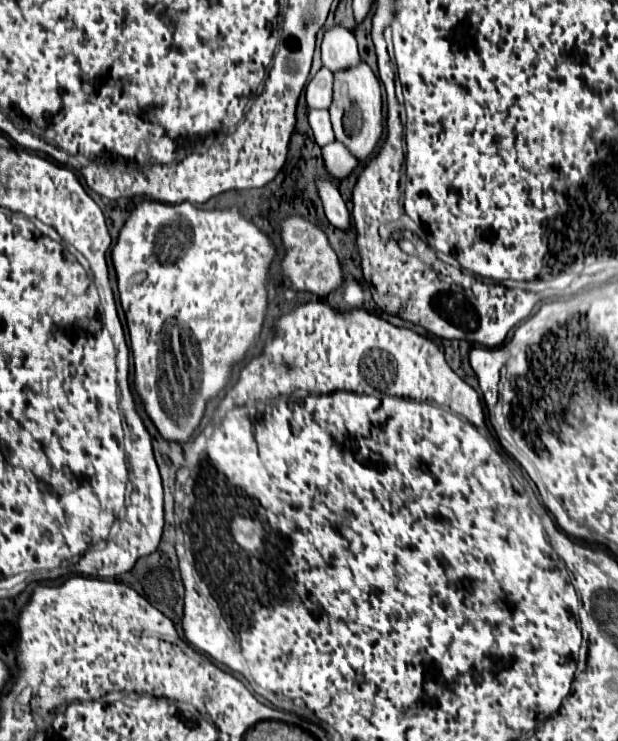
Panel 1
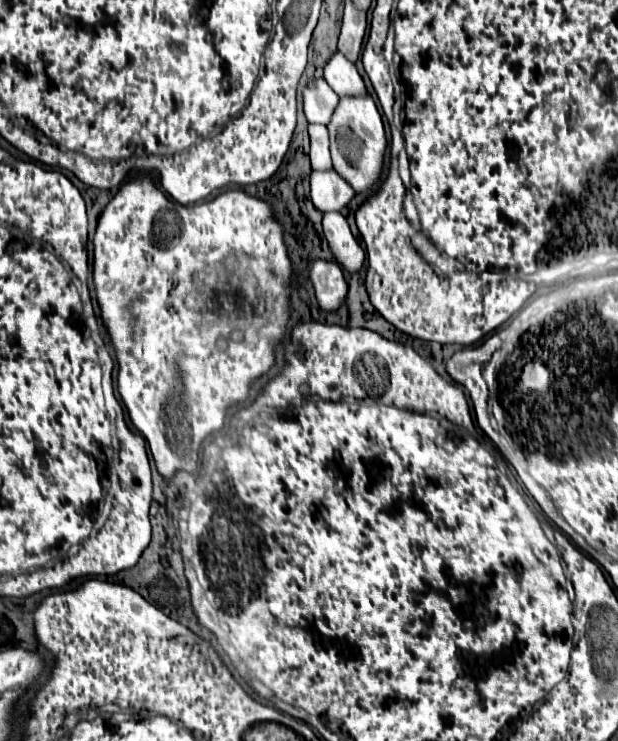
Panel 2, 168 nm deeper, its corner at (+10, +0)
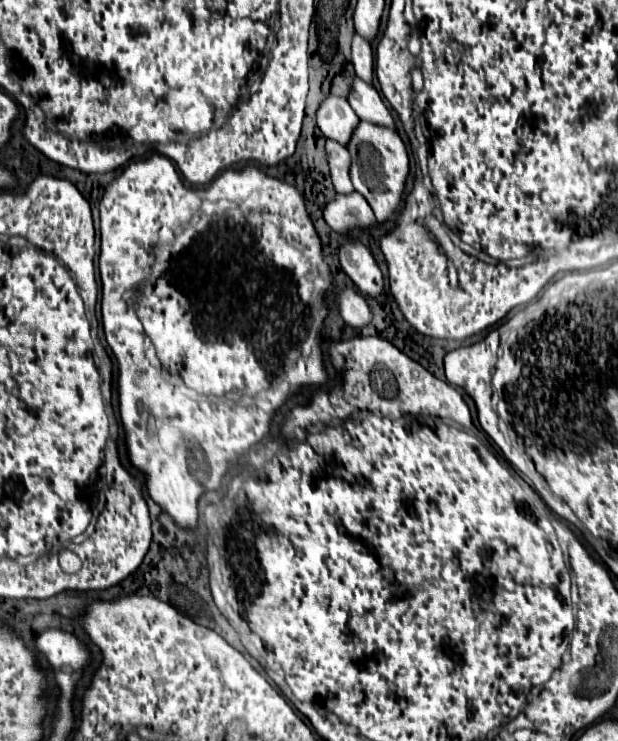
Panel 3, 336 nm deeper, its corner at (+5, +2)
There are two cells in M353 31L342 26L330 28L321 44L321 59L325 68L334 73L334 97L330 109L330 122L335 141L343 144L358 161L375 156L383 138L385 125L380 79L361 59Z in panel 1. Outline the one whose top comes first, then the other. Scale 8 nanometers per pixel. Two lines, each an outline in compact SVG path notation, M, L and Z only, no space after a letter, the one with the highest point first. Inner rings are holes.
M342 26L330 28L324 35L321 44L321 59L325 68L331 73L339 73L357 67L361 56L353 31Z
M363 60L357 67L334 73L334 97L328 112L335 141L343 144L358 161L375 156L385 138L381 85L380 79Z

